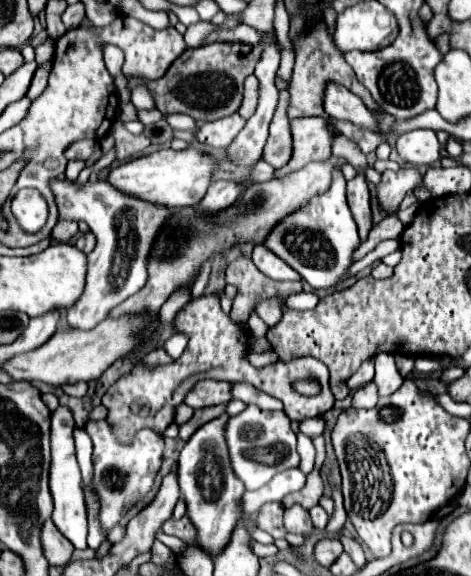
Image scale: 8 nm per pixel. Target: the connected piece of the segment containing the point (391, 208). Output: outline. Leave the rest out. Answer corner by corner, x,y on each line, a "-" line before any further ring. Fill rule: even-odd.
402,167
398,171
384,171
382,181
378,183
378,199
380,205
388,213
396,213
406,225
412,221
414,211
396,211
404,195
416,189
422,183
422,173
416,167

